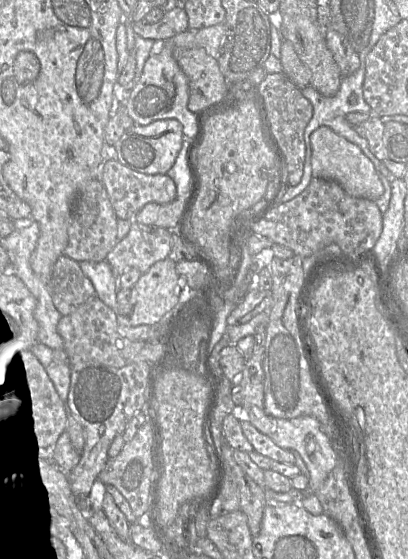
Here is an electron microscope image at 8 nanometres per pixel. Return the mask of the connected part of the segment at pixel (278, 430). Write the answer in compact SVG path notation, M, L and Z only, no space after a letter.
M264 408L246 409L248 421L262 434L268 436L277 446L288 451L297 452L308 469L308 491L317 492L329 473L338 463L334 442L321 430L319 422L311 416L300 416L293 419L280 419L265 413Z

